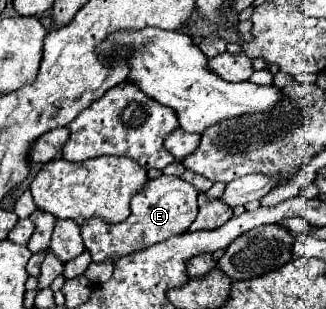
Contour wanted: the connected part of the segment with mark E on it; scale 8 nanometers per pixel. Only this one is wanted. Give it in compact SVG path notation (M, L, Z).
M162 175L158 179L148 179L146 185L132 197L130 201L132 213L126 221L112 225L102 219L88 219L86 223L80 225L84 247L92 255L94 263L104 263L110 259L112 265L116 265L120 257L166 241L168 237L186 233L198 215L196 197L198 191L190 183L184 183L180 177Z

